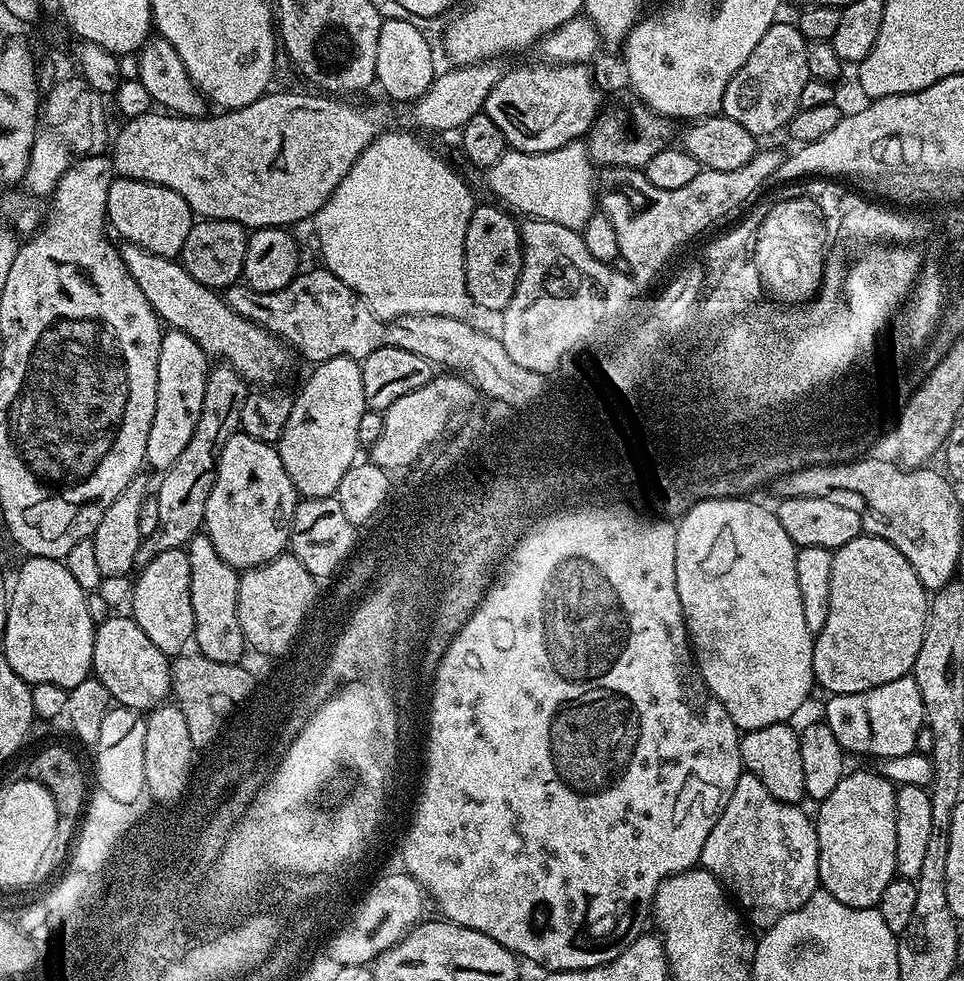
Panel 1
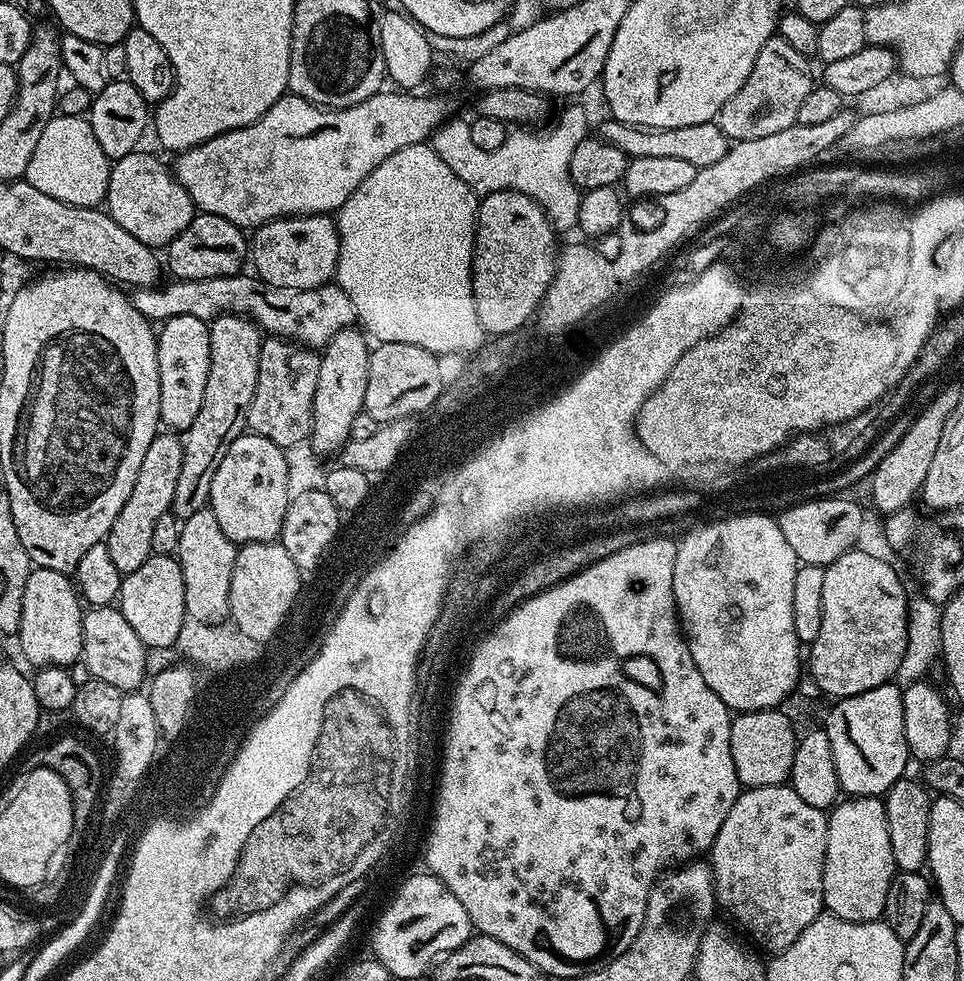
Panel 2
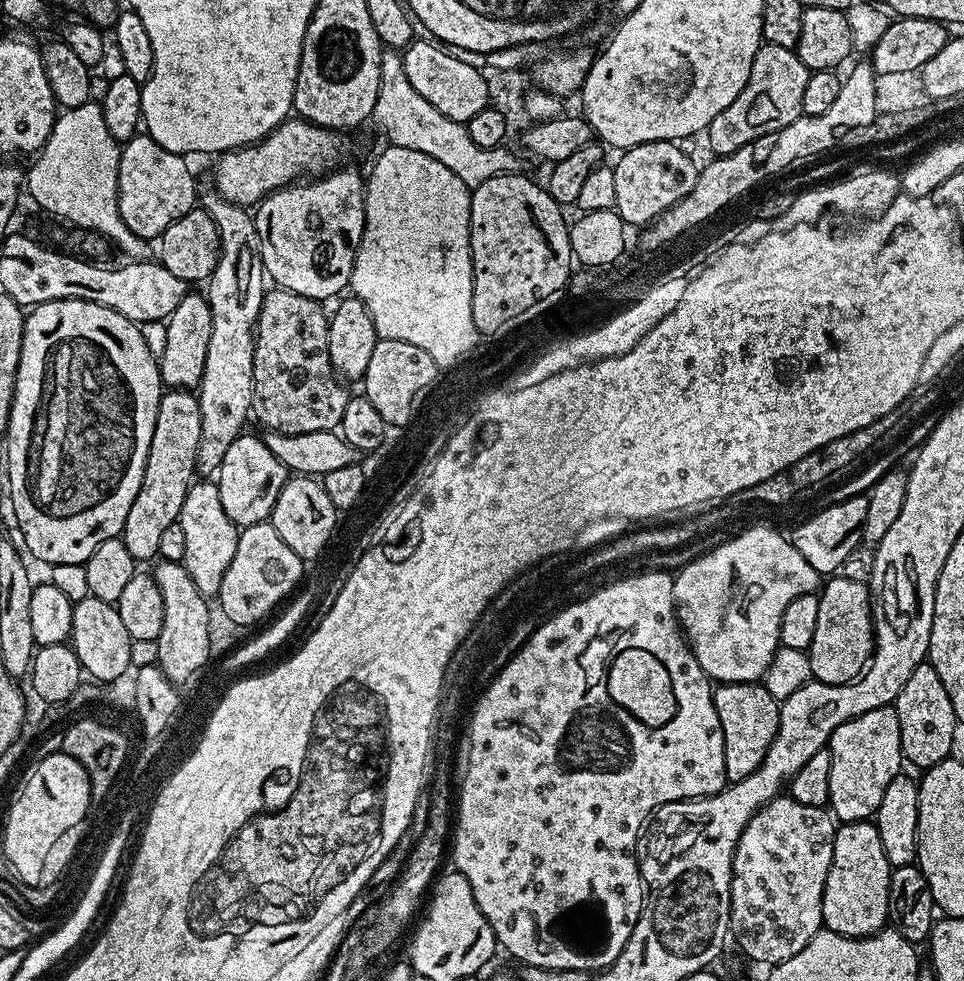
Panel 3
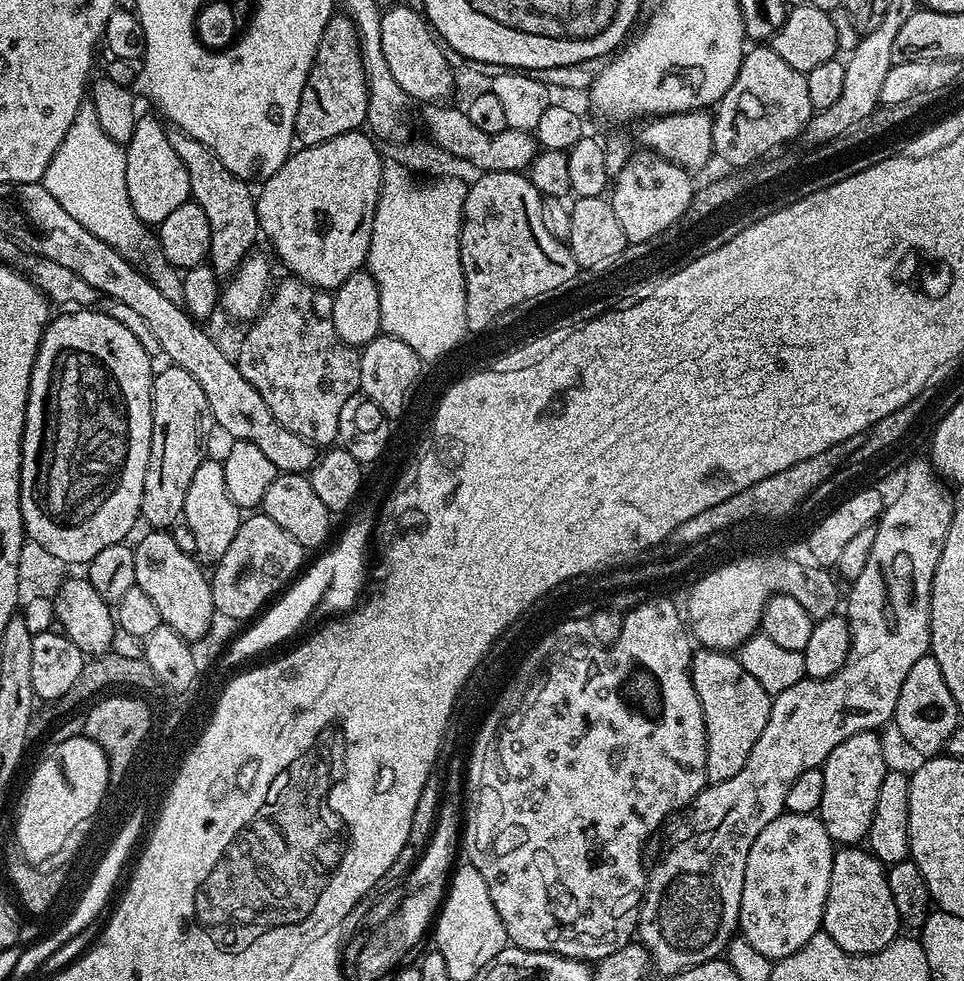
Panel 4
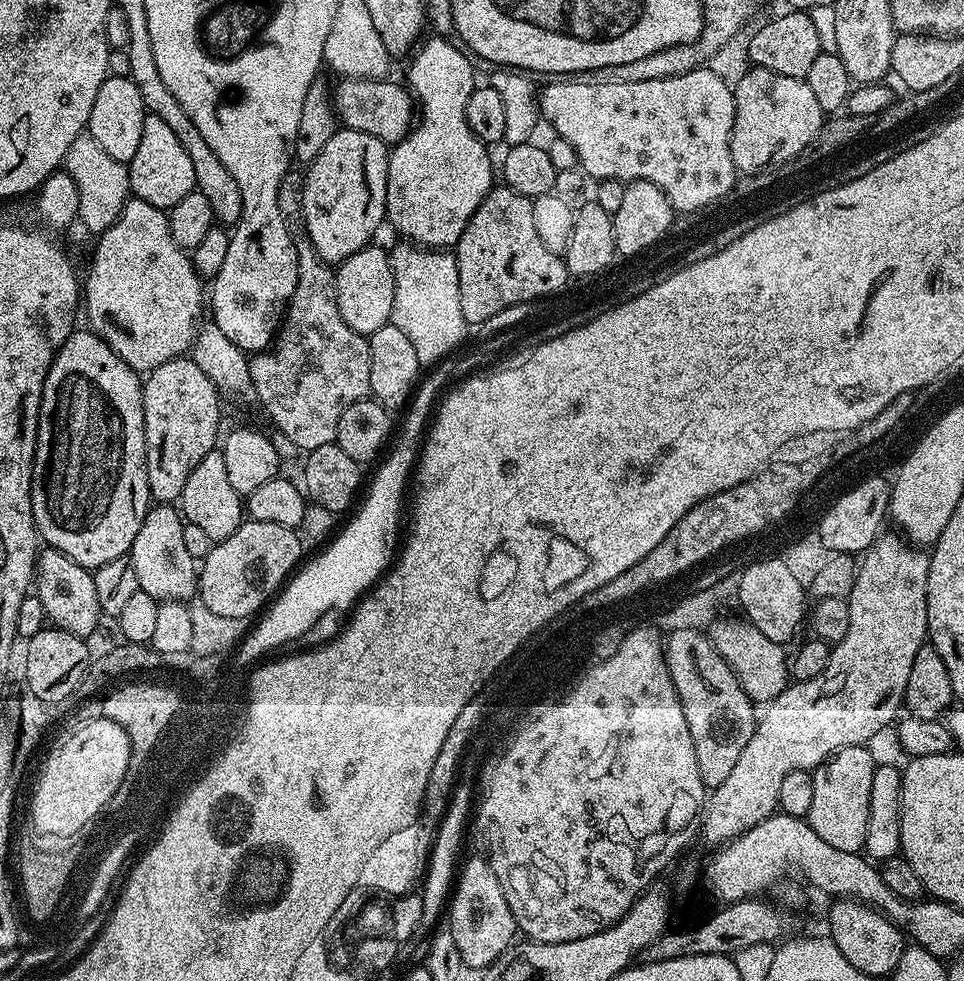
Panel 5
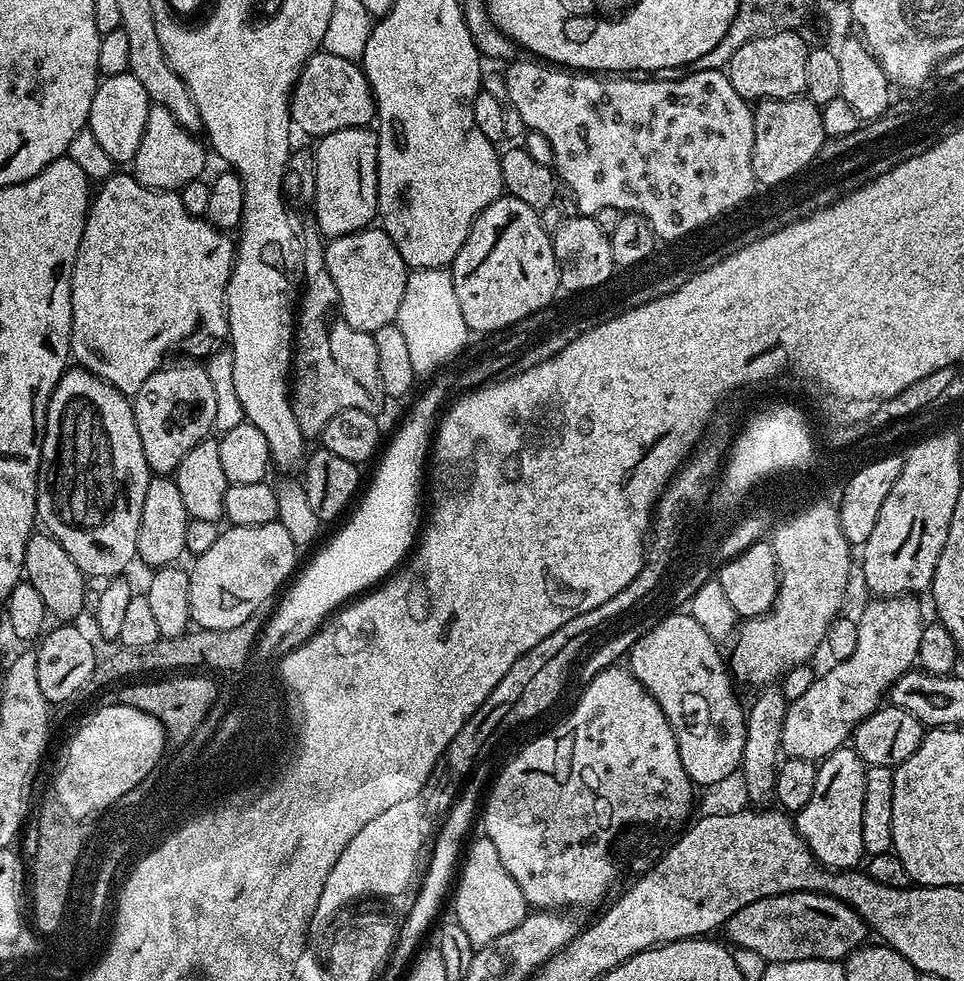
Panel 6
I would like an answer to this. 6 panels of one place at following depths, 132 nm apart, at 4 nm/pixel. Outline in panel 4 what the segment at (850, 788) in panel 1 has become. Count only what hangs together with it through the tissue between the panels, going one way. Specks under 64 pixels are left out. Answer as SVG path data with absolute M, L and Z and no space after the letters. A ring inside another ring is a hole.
M837 847L832 857L823 932L834 938L842 950L855 956L869 956L890 946L890 942L901 935L900 928L902 921L890 894L885 865L863 847Z

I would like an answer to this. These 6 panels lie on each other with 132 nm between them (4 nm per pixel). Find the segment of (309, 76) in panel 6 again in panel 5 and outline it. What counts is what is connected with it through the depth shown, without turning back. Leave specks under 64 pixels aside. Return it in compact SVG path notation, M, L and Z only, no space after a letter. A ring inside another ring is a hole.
M340 78L331 89L332 107L336 119L343 127L353 128L362 134L374 134L383 144L395 146L414 127L414 97L403 83L395 84L392 78L382 80L350 80Z

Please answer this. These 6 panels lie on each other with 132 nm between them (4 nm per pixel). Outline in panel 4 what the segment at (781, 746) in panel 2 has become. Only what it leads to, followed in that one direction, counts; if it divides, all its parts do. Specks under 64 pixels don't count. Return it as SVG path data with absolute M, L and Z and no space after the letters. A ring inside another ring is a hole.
M701 647L693 651L692 681L706 722L708 784L726 782L726 778L734 778L734 774L746 766L754 742L762 738L762 730L766 730L766 722L770 722L774 697L741 666L735 655L717 652L714 648Z

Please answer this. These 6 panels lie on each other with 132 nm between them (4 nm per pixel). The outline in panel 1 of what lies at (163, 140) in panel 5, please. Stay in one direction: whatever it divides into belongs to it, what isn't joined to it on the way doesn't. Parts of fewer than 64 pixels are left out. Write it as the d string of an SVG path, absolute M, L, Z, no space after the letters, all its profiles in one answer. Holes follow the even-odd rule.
M125 176L113 179L108 195L108 222L121 241L142 246L150 254L169 258L179 257L194 223L192 207L174 190L151 184L145 180L131 180Z

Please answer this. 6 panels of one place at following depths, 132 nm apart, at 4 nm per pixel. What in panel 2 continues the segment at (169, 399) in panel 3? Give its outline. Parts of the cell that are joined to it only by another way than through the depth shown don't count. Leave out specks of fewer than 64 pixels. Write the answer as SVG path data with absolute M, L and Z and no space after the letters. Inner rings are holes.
M164 430L156 435L154 442L146 449L146 455L142 457L142 466L138 470L138 478L134 478L134 490L130 490L130 498L126 498L126 506L122 506L118 518L114 518L114 526L110 526L108 539L106 541L110 550L110 562L118 566L121 574L127 574L138 570L142 562L146 562L148 557L153 555L150 542L154 535L154 525L162 514L172 511L174 502L174 490L178 487L178 473L182 470L182 454L184 453L184 441L179 435L171 431Z

